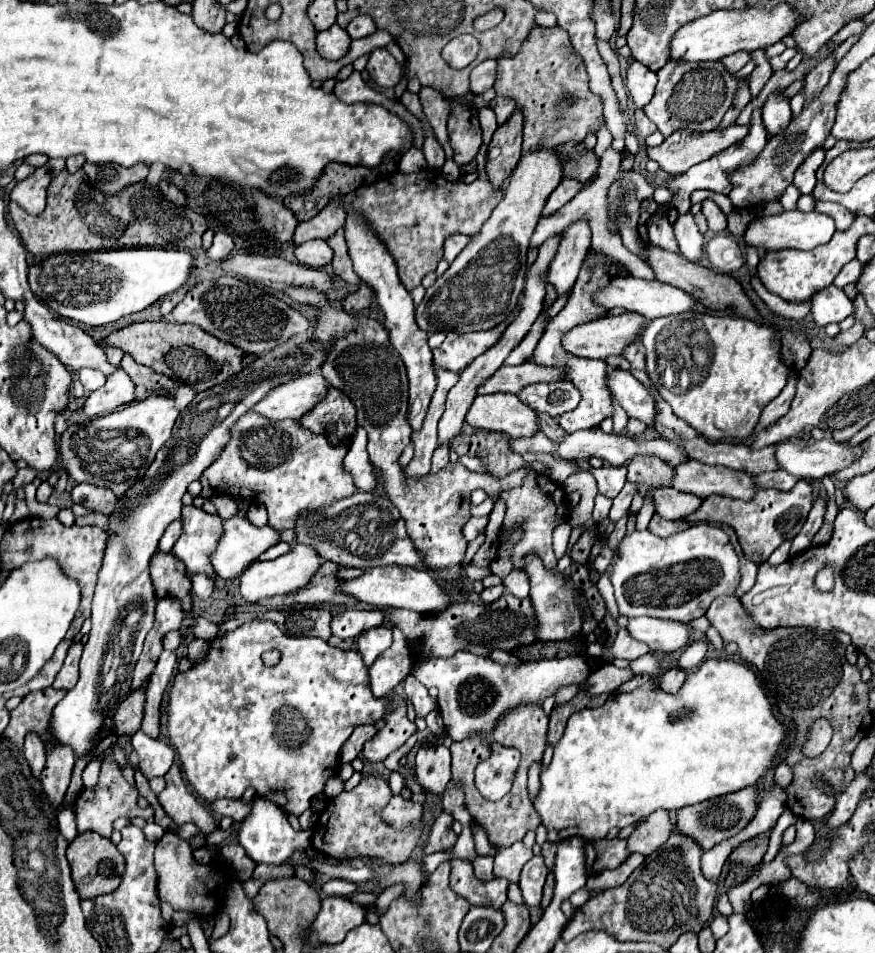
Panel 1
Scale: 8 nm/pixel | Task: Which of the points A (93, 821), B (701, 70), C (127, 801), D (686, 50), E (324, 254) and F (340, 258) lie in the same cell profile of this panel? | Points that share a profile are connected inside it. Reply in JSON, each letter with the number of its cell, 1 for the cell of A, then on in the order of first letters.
{"A":1,"B":2,"C":1,"D":3,"E":4,"F":5}

